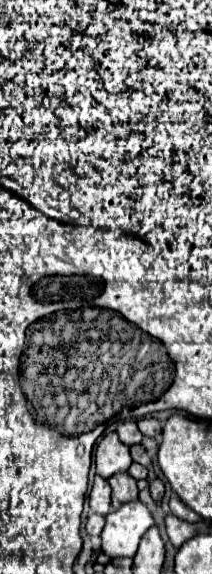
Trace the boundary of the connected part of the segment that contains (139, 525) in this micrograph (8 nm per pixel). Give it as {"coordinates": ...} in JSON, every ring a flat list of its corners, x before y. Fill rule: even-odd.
{"coordinates":[[140,500,120,506,106,516,106,526,100,534,102,552,110,558,132,558,140,538,152,524,154,520]]}

